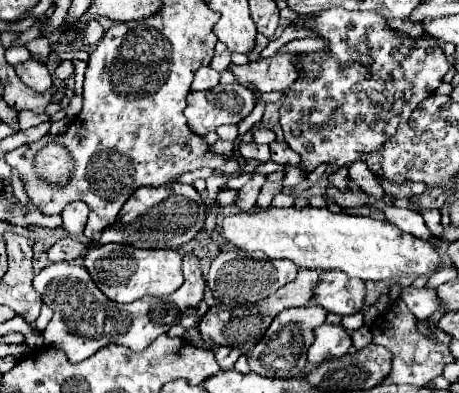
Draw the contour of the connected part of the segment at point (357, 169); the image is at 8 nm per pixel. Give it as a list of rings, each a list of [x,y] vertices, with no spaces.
[[[358,160],[348,167],[348,175],[370,196],[376,196],[376,198],[382,198],[384,195],[384,189],[380,182],[377,181],[375,176],[370,172],[366,164],[361,160]]]

